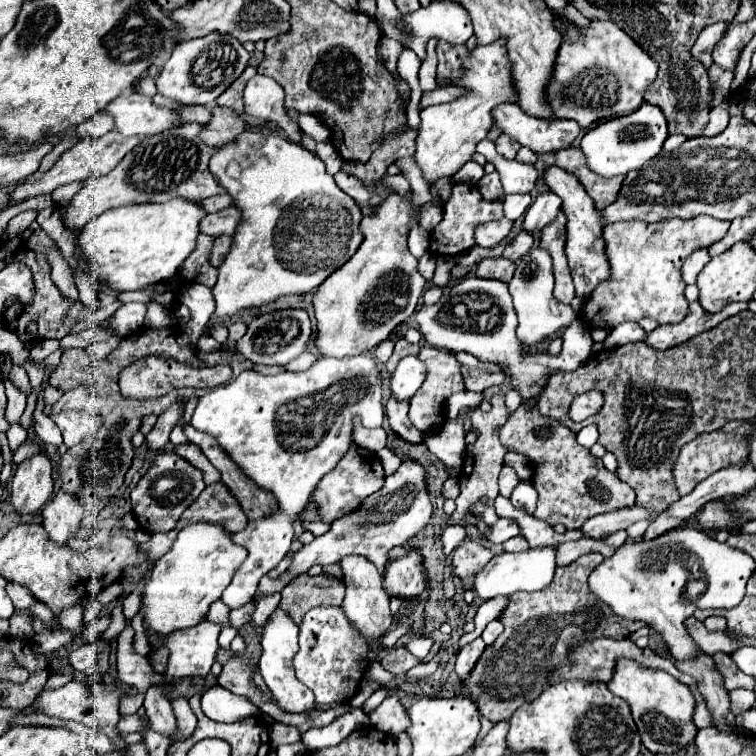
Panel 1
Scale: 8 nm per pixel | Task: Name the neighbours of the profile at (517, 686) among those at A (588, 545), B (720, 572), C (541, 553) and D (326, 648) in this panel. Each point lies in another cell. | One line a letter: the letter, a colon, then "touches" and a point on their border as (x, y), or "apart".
A: touches (581, 556)
B: touches (605, 602)
C: touches (536, 590)
D: apart

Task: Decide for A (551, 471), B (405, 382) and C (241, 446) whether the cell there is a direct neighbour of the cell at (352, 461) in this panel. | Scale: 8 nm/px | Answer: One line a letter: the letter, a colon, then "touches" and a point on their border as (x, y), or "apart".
A: apart
B: apart
C: touches (330, 470)

